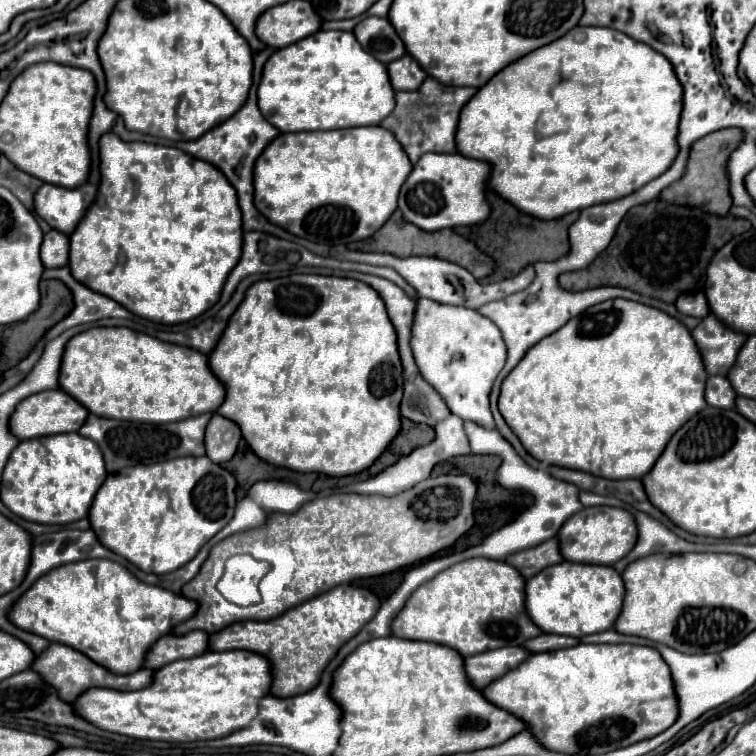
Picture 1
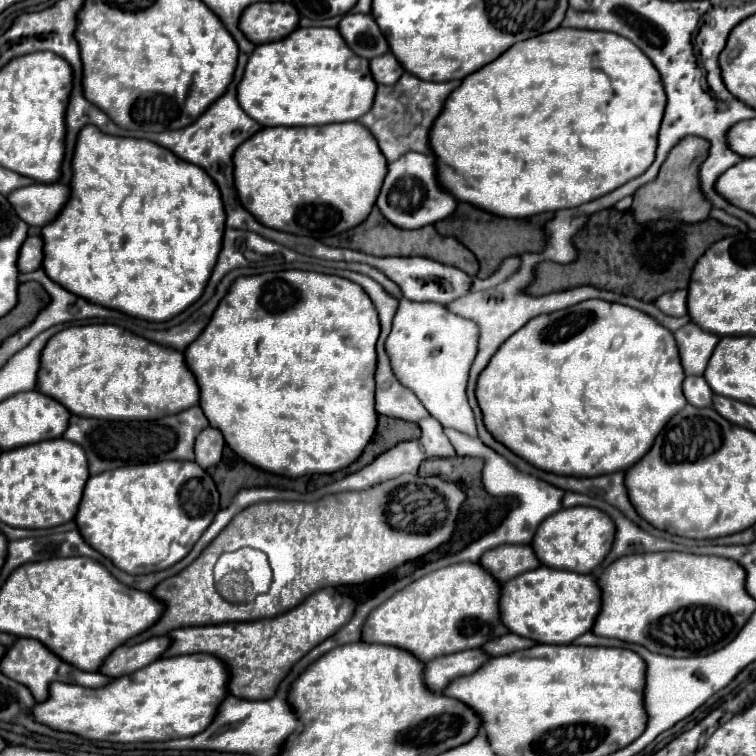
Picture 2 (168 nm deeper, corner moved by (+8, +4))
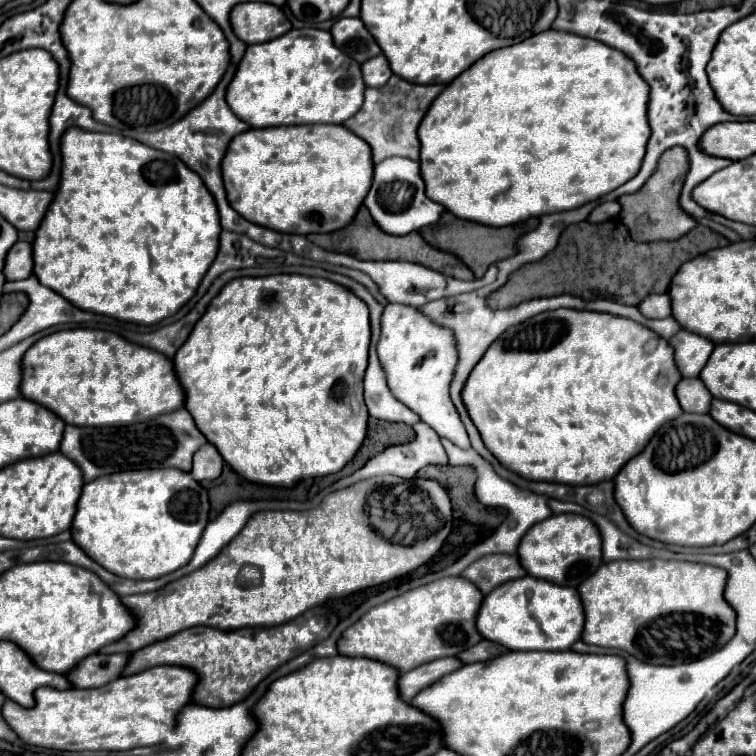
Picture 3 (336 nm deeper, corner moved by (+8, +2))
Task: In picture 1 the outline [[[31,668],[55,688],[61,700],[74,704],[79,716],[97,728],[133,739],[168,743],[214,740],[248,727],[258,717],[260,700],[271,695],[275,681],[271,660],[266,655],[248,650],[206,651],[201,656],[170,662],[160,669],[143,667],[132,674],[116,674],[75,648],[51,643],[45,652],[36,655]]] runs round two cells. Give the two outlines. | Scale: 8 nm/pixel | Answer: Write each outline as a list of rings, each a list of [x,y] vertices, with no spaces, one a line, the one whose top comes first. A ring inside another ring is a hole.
[[[51,643],[45,652],[36,655],[31,668],[39,672],[40,676],[44,677],[44,681],[48,681],[48,684],[55,688],[61,700],[69,704],[76,703],[84,692],[96,687],[110,688],[113,691],[143,691],[144,688],[151,687],[157,671],[143,667],[132,674],[116,674],[104,668],[104,665],[96,663],[94,659],[88,658],[83,652],[60,643]]]
[[[248,650],[206,651],[201,656],[170,662],[157,669],[151,687],[143,691],[113,691],[110,688],[93,688],[76,700],[79,716],[91,721],[97,728],[144,741],[185,743],[214,740],[232,734],[258,717],[260,700],[271,695],[273,667],[266,655]]]

